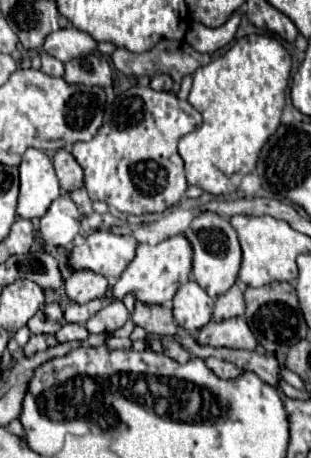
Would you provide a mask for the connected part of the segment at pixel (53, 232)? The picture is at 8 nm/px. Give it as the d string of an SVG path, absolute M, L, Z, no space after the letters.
M60 195L52 201L46 215L40 219L39 232L46 245L66 247L70 245L80 231L80 213L74 201L66 195Z

